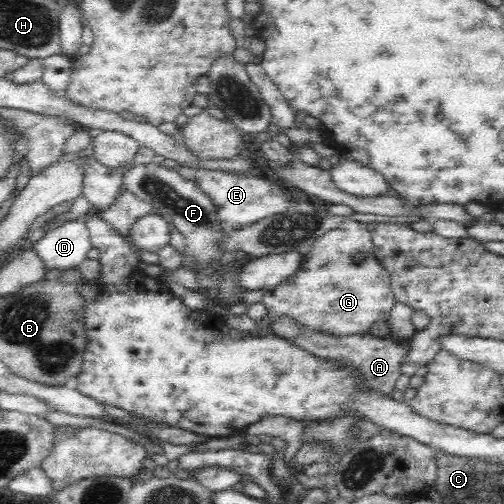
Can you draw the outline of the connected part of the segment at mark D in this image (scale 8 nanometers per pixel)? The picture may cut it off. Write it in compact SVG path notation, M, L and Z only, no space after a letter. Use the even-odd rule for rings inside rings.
M72 220L49 229L32 247L47 269L76 269L92 245L85 223Z

